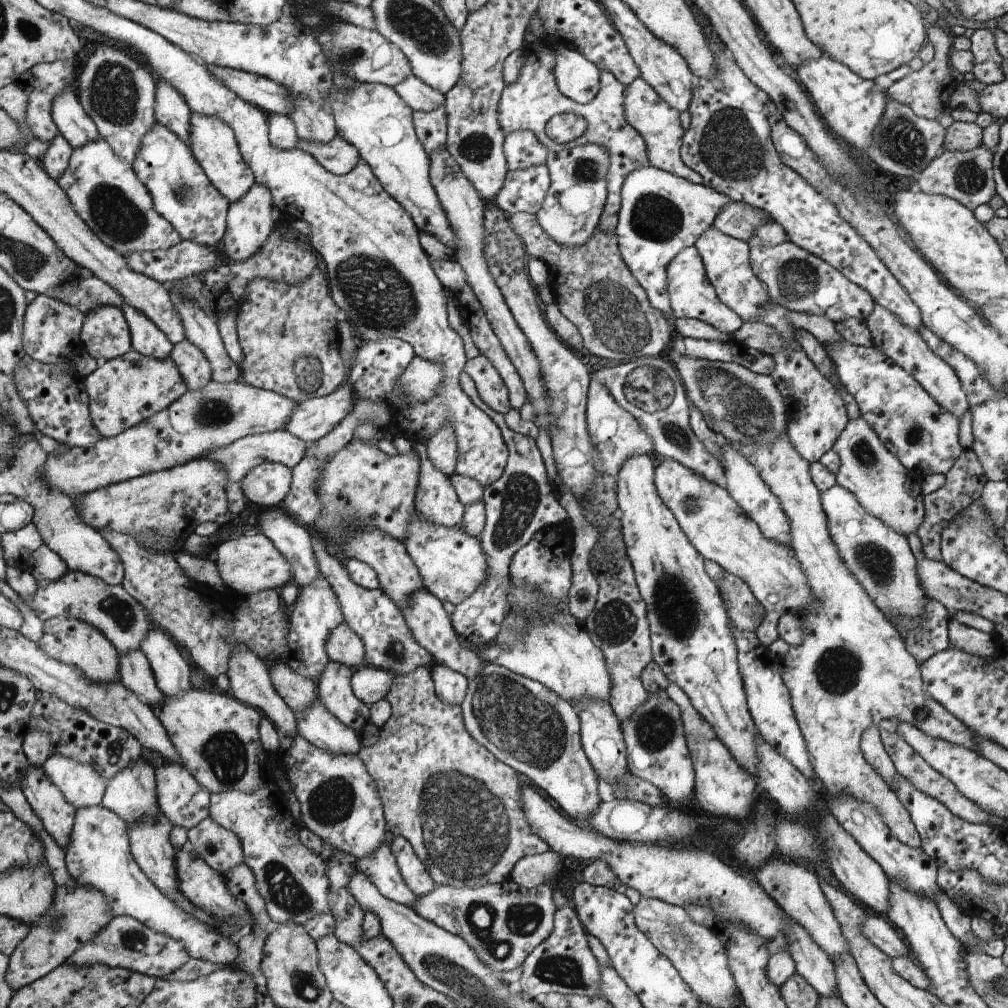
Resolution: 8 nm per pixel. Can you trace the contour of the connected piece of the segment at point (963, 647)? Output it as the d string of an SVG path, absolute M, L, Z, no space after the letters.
M951 617L947 629L950 644L955 649L983 659L995 654L991 634L966 626L954 617Z

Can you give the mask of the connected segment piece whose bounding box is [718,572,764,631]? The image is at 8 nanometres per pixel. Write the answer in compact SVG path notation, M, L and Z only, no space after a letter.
M725 572L725 577L718 585L722 599L727 603L731 625L740 630L756 631L764 618L764 612L755 610L758 602L750 587L741 578L728 572Z

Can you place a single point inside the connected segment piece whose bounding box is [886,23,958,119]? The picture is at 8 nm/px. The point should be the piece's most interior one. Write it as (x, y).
(927, 92)

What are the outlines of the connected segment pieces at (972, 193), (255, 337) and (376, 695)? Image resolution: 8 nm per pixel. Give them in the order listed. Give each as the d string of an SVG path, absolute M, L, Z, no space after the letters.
M982 144L969 151L944 150L915 178L918 182L916 186L918 190L950 197L967 206L971 211L981 204L989 204L990 199L996 193L993 177L993 152L988 151Z
M318 267L307 279L297 283L254 277L247 285L246 297L237 314L237 333L243 352L240 380L259 389L284 395L298 404L334 392L346 380L344 362L338 352L336 314L339 310L331 292L328 292L326 278Z
M366 665L355 668L351 678L353 693L367 705L386 698L396 674L389 670Z

